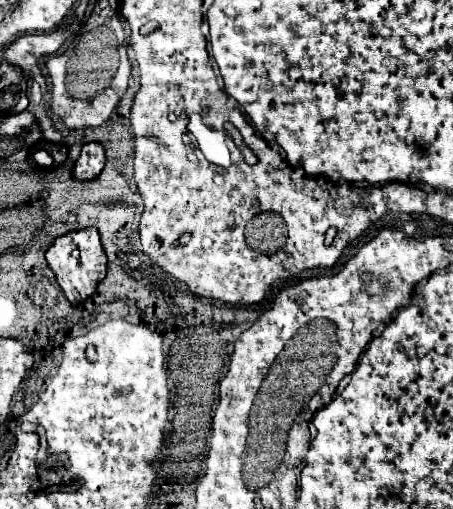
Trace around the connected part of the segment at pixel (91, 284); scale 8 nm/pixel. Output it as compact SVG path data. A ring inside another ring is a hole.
M97 228L73 230L73 232L67 232L67 234L59 236L51 244L51 248L47 250L47 262L49 262L51 270L55 272L57 282L63 288L63 292L65 292L65 296L71 304L79 304L79 302L87 300L95 292L97 284L105 278L105 272L107 272L107 256L103 252ZM75 248L79 250L79 258L75 258L71 254Z

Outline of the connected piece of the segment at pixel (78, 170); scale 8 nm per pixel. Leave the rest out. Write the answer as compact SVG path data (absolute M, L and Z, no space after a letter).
M89 142L83 150L81 156L75 164L75 178L79 180L91 180L99 176L99 172L105 166L105 148L99 142Z

